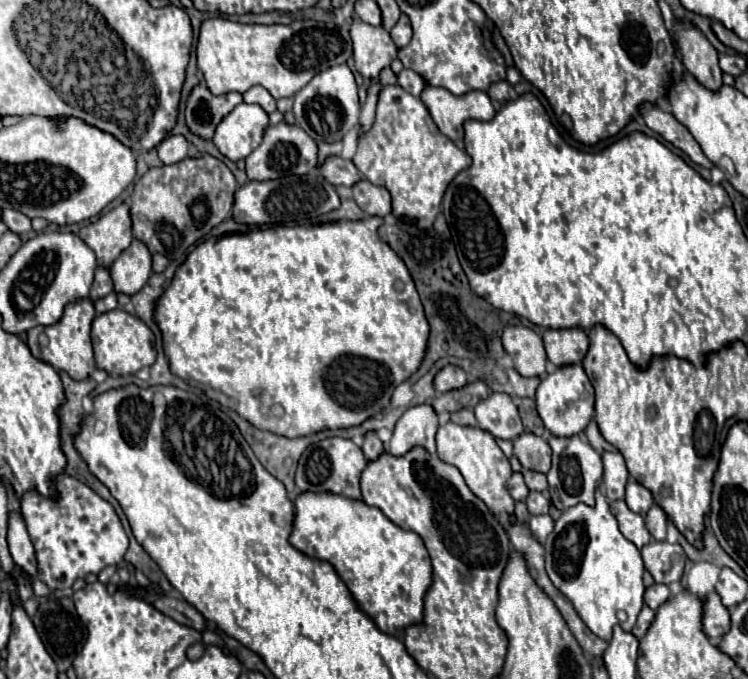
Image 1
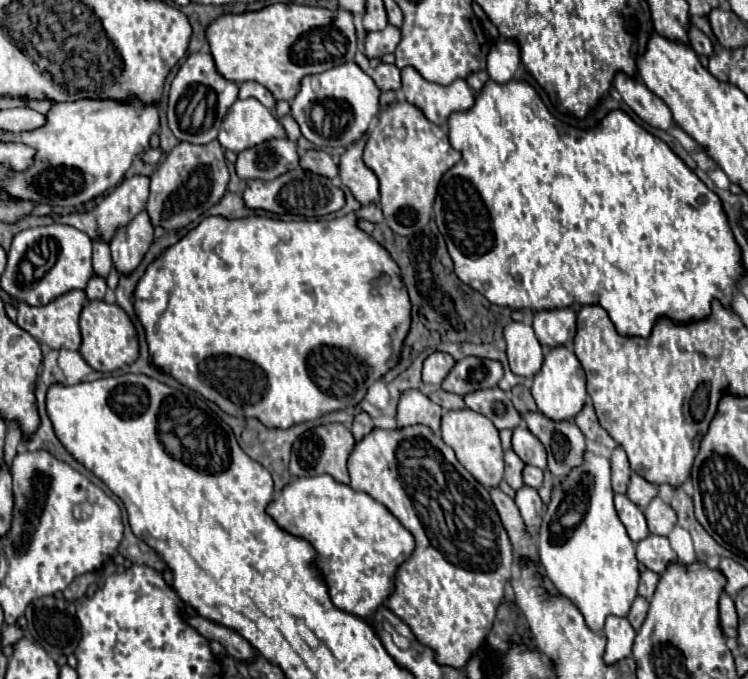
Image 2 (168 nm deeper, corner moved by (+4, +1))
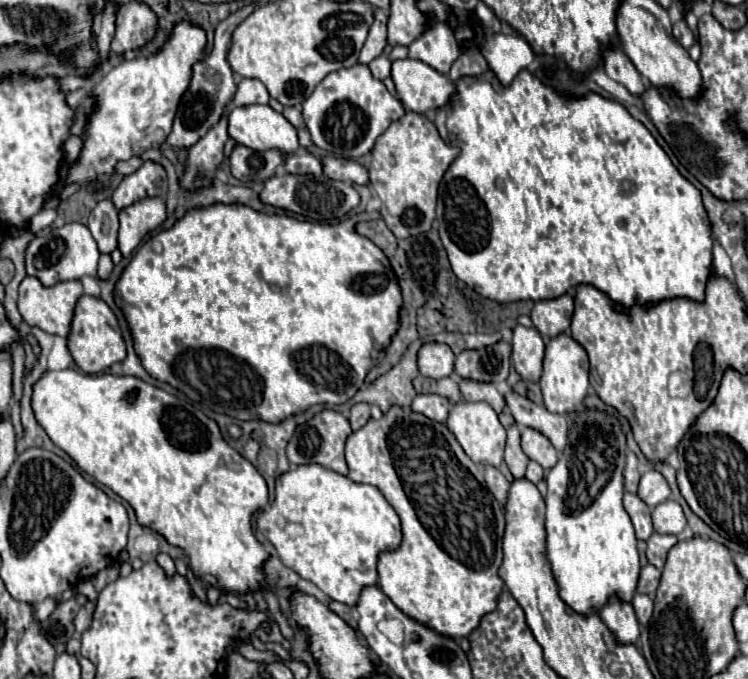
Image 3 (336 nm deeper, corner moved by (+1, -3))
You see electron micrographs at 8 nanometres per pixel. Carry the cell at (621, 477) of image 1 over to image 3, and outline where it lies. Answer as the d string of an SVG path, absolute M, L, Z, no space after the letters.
M628 451L626 469L624 469L624 487L626 487L626 491L630 491L630 493L636 493L636 489L638 489L638 481L640 481L638 465L640 465L638 457L636 457L632 451Z

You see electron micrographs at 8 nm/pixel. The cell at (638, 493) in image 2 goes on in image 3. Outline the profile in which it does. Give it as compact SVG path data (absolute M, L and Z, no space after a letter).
M646 471L640 479L640 485L638 485L638 495L640 499L650 507L654 509L656 505L660 505L662 501L666 501L670 497L670 487L668 487L668 481L662 477L662 473L658 471Z

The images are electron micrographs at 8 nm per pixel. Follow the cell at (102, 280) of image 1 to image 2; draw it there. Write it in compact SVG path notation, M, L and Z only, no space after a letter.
M93 241L93 273L97 277L107 279L111 271L111 253L109 253L109 245L103 241Z

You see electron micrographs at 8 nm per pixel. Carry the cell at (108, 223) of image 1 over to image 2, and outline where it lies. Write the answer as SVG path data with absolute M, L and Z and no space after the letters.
M131 177L131 179L125 179L121 185L117 185L117 187L115 187L97 207L93 207L91 211L87 211L87 213L77 213L77 215L53 214L51 217L59 223L67 223L67 225L73 225L73 227L85 231L91 239L103 237L103 241L111 243L111 237L113 237L123 225L127 225L137 213L143 211L147 197L149 197L149 177Z

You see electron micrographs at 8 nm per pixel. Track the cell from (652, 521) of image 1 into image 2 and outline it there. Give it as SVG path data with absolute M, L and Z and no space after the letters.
M655 497L645 507L645 519L647 519L647 525L649 525L649 533L667 535L675 527L677 515L667 503L663 503L659 497Z

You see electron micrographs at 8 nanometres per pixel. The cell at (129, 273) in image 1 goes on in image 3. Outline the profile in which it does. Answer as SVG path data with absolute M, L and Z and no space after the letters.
M144 197L134 205L120 211L118 247L128 257L152 229L160 227L166 219L166 203L160 197Z

